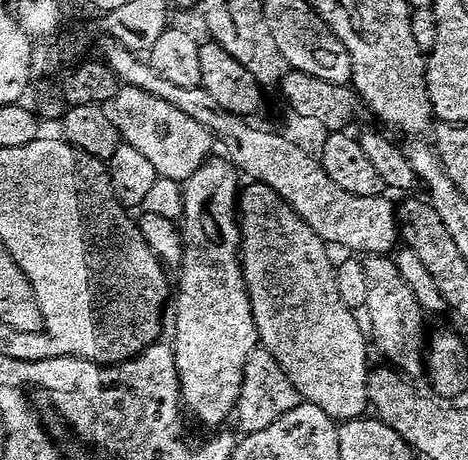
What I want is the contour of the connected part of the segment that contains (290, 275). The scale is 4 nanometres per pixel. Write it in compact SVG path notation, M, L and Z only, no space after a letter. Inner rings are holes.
M248 181L246 185L242 187L239 196L239 210L241 211L241 257L243 259L243 275L245 276L245 284L247 285L249 300L253 308L253 320L255 321L255 327L259 333L258 345L262 347L262 349L268 350L273 356L273 360L277 360L277 364L285 372L285 376L289 376L293 388L297 388L297 392L302 401L317 404L317 408L321 408L321 412L325 412L329 417L336 420L360 417L369 406L367 401L367 371L369 369L369 363L367 363L367 346L369 350L369 338L361 322L361 327L359 327L359 322L355 319L356 311L352 309L352 307L346 306L337 292L335 266L333 265L333 261L331 262L330 256L327 255L328 247L324 241L311 231L298 215L287 206L286 202L280 201L277 192L275 192L273 188L267 187L265 183Z

